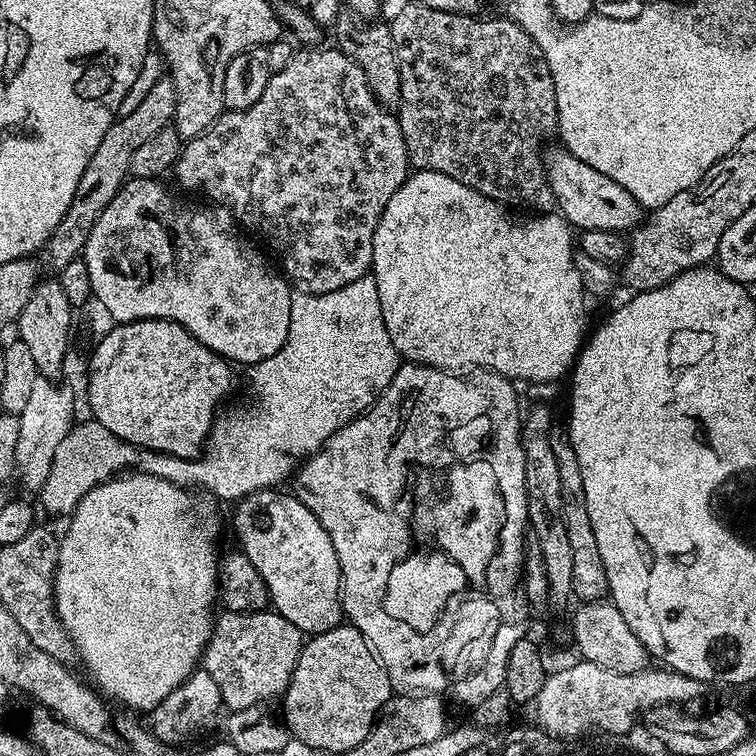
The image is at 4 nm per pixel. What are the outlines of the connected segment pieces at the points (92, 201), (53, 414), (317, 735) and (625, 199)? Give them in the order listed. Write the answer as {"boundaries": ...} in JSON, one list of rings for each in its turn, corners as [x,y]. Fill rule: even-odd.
{"boundaries":[[[[165,74],[150,89],[150,94],[142,98],[142,103],[130,110],[130,114],[120,116],[106,130],[102,142],[98,142],[98,150],[94,150],[94,158],[86,165],[82,179],[78,181],[78,190],[74,190],[74,198],[62,214],[62,222],[54,230],[47,244],[42,249],[42,257],[52,270],[59,270],[66,266],[66,262],[74,262],[81,259],[86,242],[90,238],[90,230],[94,230],[94,222],[102,218],[102,210],[110,206],[112,199],[118,194],[118,190],[126,183],[126,177],[130,173],[130,157],[132,157],[143,144],[150,142],[158,130],[169,127],[176,118],[176,91],[171,76]]],[[[37,375],[29,401],[19,409],[19,430],[15,447],[15,473],[21,484],[32,494],[37,493],[45,484],[50,474],[50,464],[53,462],[54,450],[62,439],[66,438],[76,417],[74,417],[74,396],[66,386],[60,386],[51,377]]],[[[341,622],[334,630],[311,637],[300,649],[294,674],[282,697],[289,733],[306,746],[343,754],[370,734],[394,689],[379,656],[358,629]]],[[[557,146],[543,153],[544,173],[550,182],[550,190],[556,199],[556,208],[559,215],[563,216],[573,229],[576,230],[614,230],[625,234],[631,233],[632,229],[637,227],[642,220],[642,209],[640,203],[626,190],[626,186],[618,186],[614,178],[606,178],[606,174],[598,174],[594,166],[586,166],[574,154],[570,154],[567,148]]]]}

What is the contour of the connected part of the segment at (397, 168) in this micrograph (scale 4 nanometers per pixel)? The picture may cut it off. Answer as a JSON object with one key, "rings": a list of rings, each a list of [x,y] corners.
{"rings":[[[301,47],[301,52],[294,53],[281,68],[277,67],[273,71],[272,77],[266,82],[266,91],[262,98],[258,98],[258,102],[254,102],[254,106],[250,106],[245,112],[225,111],[224,115],[217,118],[203,134],[187,141],[181,147],[180,157],[174,165],[174,177],[176,176],[182,187],[189,188],[192,192],[205,192],[212,199],[209,201],[213,205],[227,208],[249,233],[257,232],[276,251],[281,264],[279,267],[293,285],[300,284],[296,286],[305,292],[326,294],[342,290],[342,286],[350,286],[350,282],[358,282],[358,278],[369,275],[374,250],[374,230],[386,210],[386,202],[394,198],[398,186],[402,186],[402,182],[408,179],[410,165],[400,121],[374,98],[366,82],[366,74],[362,74],[360,67],[347,54],[340,51],[339,47],[320,47]]]}

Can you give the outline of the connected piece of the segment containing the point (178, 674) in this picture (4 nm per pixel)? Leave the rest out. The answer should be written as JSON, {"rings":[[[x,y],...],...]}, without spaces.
{"rings":[[[127,471],[121,475],[113,476],[104,484],[94,486],[82,502],[72,511],[70,519],[67,521],[68,529],[60,540],[60,553],[56,563],[56,613],[62,622],[62,626],[70,634],[70,638],[76,647],[76,655],[79,663],[84,663],[88,667],[88,672],[92,675],[91,683],[109,701],[117,700],[120,704],[125,704],[128,708],[133,708],[136,712],[148,714],[167,695],[171,694],[176,687],[186,682],[201,663],[204,647],[212,636],[212,626],[214,623],[214,611],[212,607],[218,604],[218,581],[220,578],[221,553],[216,553],[216,520],[208,513],[208,508],[204,504],[196,504],[196,500],[188,488],[179,484],[171,484],[157,476],[142,474],[141,472]]]}

